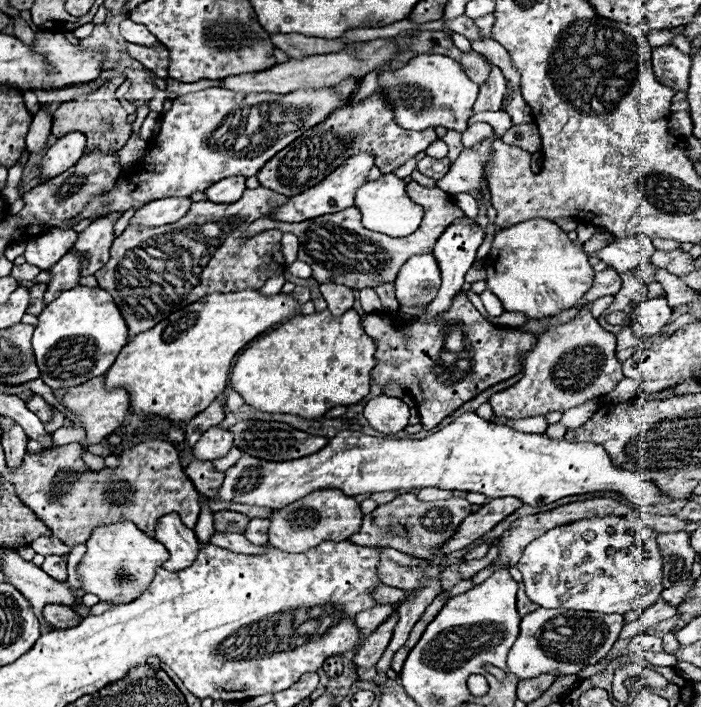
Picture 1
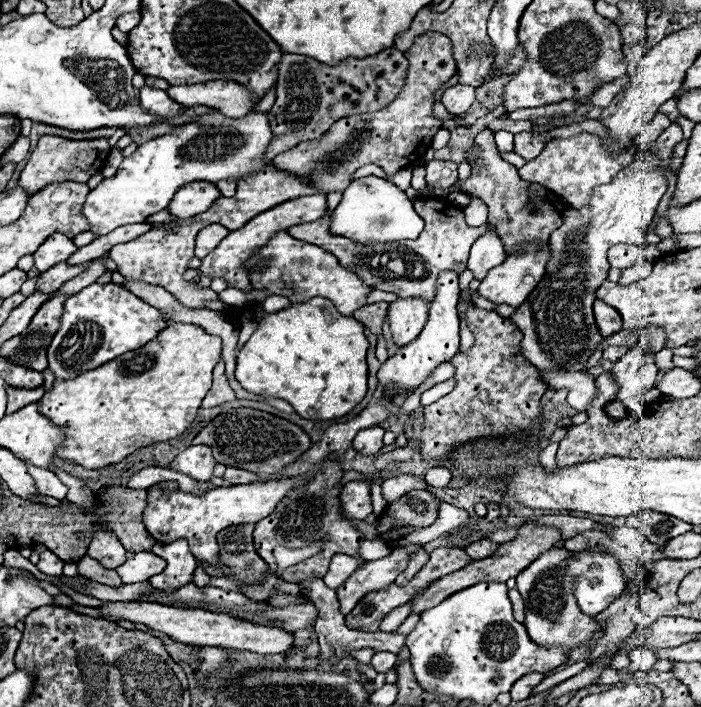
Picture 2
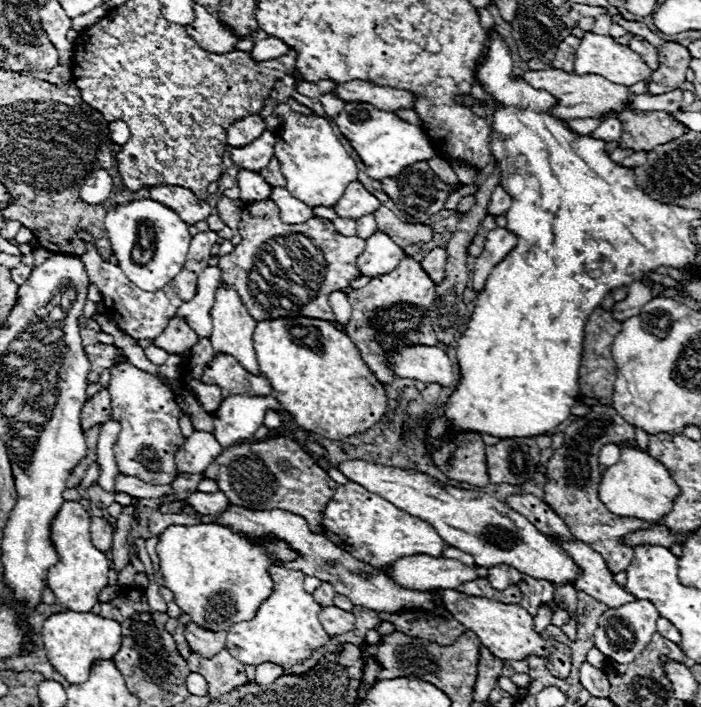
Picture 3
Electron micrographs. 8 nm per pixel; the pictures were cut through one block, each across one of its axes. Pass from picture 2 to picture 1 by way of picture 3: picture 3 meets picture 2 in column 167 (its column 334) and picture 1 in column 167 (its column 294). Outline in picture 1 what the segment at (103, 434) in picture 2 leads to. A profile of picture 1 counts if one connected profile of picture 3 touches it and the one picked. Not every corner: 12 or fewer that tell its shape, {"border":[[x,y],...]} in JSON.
{"border":[[212,294],[134,336],[106,372],[130,412],[180,424],[230,362],[294,316],[286,294]]}

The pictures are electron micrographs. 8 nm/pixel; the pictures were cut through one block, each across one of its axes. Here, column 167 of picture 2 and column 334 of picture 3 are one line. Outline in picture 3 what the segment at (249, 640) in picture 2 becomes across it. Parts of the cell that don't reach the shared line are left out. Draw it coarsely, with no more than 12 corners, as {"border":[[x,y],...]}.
{"border":[[322,606],[318,618],[328,634],[344,634],[354,614]]}

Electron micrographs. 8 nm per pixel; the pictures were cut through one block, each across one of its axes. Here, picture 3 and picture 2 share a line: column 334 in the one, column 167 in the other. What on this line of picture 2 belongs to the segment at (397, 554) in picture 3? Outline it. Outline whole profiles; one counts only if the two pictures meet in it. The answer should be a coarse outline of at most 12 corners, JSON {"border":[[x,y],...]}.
{"border":[[310,476],[214,488],[146,490],[142,522],[162,544],[186,538],[218,562],[216,535],[256,524]]}

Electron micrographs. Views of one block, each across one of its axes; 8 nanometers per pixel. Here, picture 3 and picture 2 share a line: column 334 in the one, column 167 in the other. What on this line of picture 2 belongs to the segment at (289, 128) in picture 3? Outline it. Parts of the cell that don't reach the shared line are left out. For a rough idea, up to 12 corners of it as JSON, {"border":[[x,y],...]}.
{"border":[[218,110],[124,158],[82,208],[96,236],[194,180],[264,168],[266,114]]}

